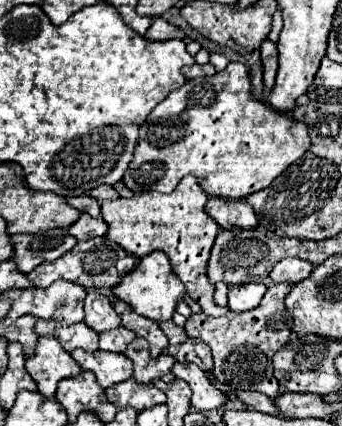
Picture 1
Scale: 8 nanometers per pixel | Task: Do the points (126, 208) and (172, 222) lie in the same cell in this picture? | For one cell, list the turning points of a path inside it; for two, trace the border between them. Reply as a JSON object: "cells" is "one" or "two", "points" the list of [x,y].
{"cells":"one","points":[[149,212]]}

